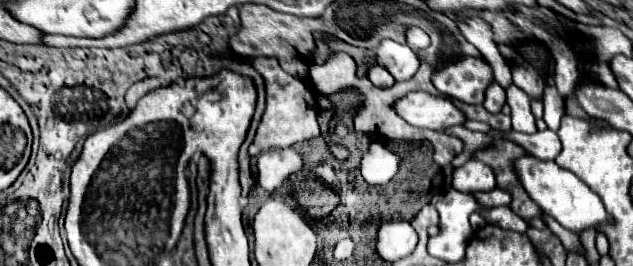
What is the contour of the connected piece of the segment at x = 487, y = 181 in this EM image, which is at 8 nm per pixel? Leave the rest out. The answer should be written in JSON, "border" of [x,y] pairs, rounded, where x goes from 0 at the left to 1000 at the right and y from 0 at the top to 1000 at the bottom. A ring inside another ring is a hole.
{"border":[[[739,602],[733,624],[720,632],[714,654],[714,699],[724,722],[774,722],[784,707],[784,669],[777,632],[755,602]]]}

